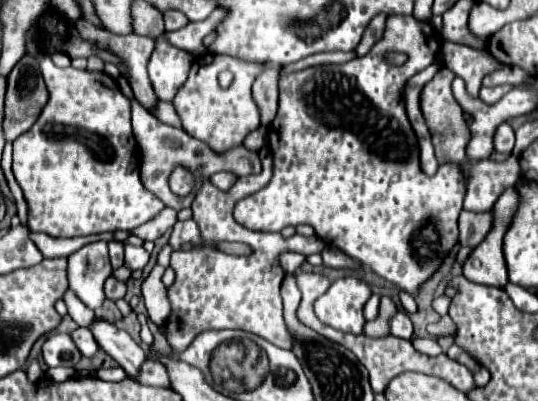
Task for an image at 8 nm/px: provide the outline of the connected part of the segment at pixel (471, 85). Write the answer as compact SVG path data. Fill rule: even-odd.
M458 44L442 46L442 58L446 58L446 68L466 82L470 96L478 96L483 78L498 68L498 62L490 52Z

